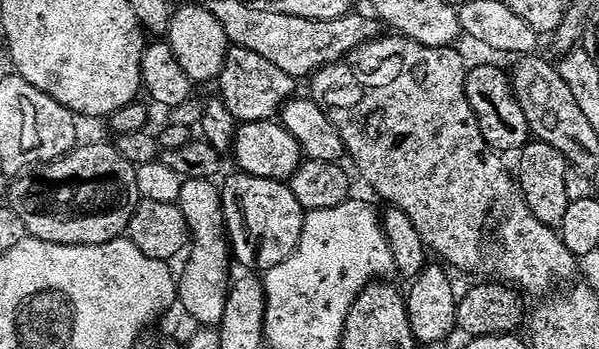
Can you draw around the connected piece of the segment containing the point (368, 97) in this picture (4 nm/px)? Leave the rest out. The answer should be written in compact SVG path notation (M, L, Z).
M385 34L363 42L350 50L346 58L322 66L309 78L309 97L326 112L333 128L337 128L346 157L351 157L360 176L384 198L387 206L395 206L413 220L413 228L417 228L428 251L434 257L436 254L444 258L439 260L448 267L456 266L459 270L482 268L487 258L483 233L487 230L487 217L495 206L499 213L499 251L495 254L495 270L504 283L519 282L520 291L543 294L554 284L558 274L563 278L573 277L576 256L562 242L556 227L541 224L541 220L529 212L512 175L510 178L503 171L503 162L499 159L502 157L481 136L477 116L473 108L469 108L465 96L467 70L454 45L430 46L402 34Z

